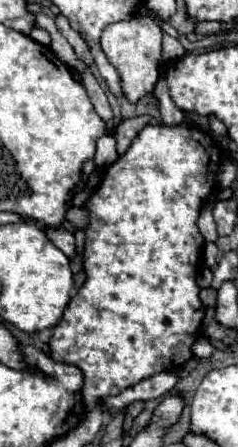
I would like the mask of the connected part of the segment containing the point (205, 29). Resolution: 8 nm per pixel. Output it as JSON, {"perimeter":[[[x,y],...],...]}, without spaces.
{"perimeter":[[[211,21],[197,23],[197,25],[195,25],[195,33],[197,33],[197,35],[203,35],[203,37],[215,35],[219,29],[221,29],[221,25],[219,25],[219,23],[211,23]]]}

